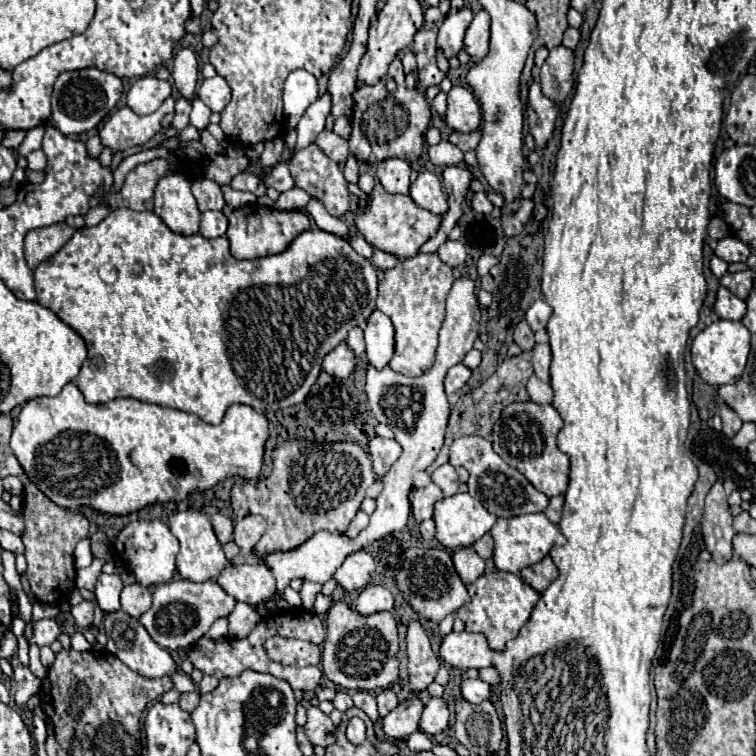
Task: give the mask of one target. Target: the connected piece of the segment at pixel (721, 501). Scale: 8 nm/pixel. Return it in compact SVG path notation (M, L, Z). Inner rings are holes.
M714 482L704 502L702 536L706 550L712 554L716 564L724 564L732 558L732 514L722 488L722 482Z

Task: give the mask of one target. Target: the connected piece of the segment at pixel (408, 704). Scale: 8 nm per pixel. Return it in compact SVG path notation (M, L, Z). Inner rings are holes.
M418 696L398 704L398 708L388 712L382 720L386 738L406 740L412 732L418 730L418 720L420 720L422 710L424 710L424 702Z

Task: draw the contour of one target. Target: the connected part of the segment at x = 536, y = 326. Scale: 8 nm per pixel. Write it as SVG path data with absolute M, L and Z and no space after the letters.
M536 300L536 302L528 308L528 312L526 312L526 322L530 324L530 328L532 328L534 332L544 330L546 324L548 324L550 314L552 314L552 308L550 308L544 300Z

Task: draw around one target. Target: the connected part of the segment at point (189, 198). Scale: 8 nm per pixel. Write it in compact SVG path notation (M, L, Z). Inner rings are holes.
M180 174L164 176L158 182L158 188L154 192L154 214L158 214L164 224L176 234L198 234L200 210L190 190L190 182Z

